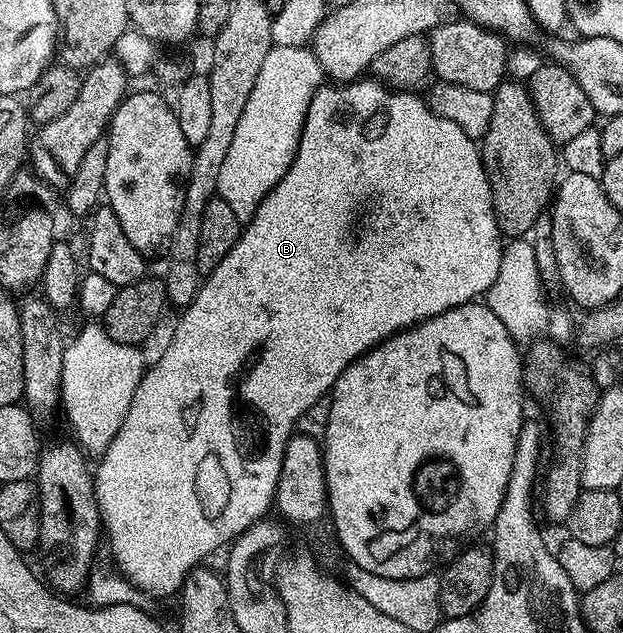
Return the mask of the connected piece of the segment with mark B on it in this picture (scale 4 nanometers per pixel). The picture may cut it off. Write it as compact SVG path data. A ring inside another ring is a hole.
M373 78L334 82L329 86L321 87L312 98L311 105L308 106L306 120L303 123L303 130L299 136L298 152L295 154L294 161L291 162L290 169L284 174L282 180L264 196L255 210L254 216L241 229L236 246L232 246L232 250L228 250L224 262L220 262L220 266L216 266L216 270L209 272L205 279L201 281L198 292L194 295L194 301L179 315L182 317L179 318L178 325L175 326L174 333L170 336L170 345L163 350L162 357L155 364L153 361L147 367L145 374L142 376L140 386L136 386L136 394L132 394L132 406L128 406L128 414L124 418L116 438L112 438L112 442L106 447L105 452L101 453L99 460L102 461L99 462L98 468L96 464L94 493L98 499L98 512L102 515L105 539L106 536L110 539L110 552L114 555L115 564L113 564L113 567L121 575L125 576L128 583L134 585L139 593L146 595L147 592L150 596L170 596L174 592L175 595L181 589L183 582L188 578L190 571L199 567L205 561L202 559L209 552L216 551L221 544L223 546L229 545L244 529L251 528L252 525L258 523L259 520L269 513L266 511L269 508L271 510L272 505L275 503L275 492L278 488L281 460L284 458L285 446L290 438L295 435L300 414L304 414L304 410L308 410L308 406L312 406L312 402L329 397L336 378L340 378L340 374L349 364L356 362L364 353L371 352L383 340L387 340L387 338L394 336L398 332L404 332L406 329L414 327L415 324L423 324L428 318L444 314L461 304L469 304L475 298L485 297L486 292L492 286L492 282L496 282L496 274L500 271L504 237L502 231L498 229L498 223L494 217L490 180L486 177L486 168L482 164L482 153L479 145L471 136L464 134L464 130L460 126L456 126L456 122L437 116L426 105L425 99L413 91L395 90Z

